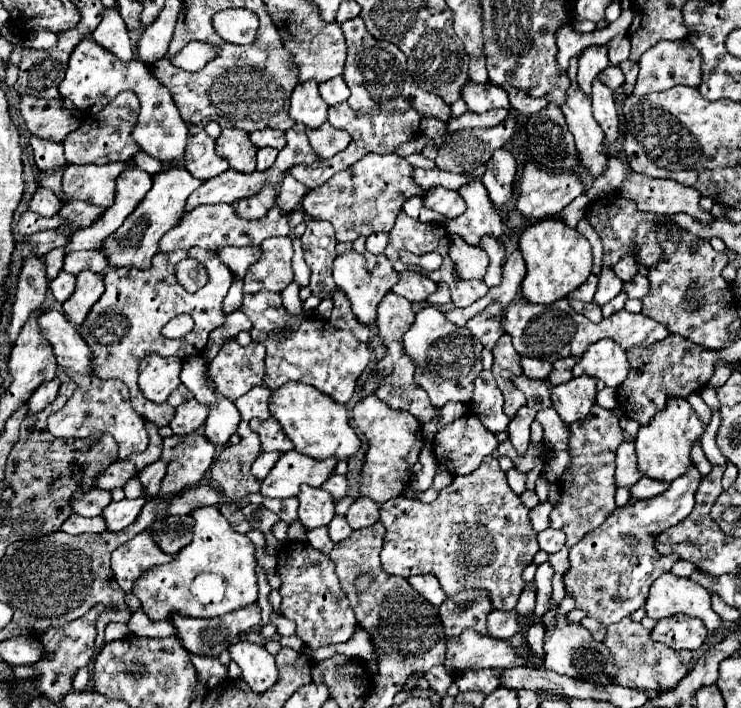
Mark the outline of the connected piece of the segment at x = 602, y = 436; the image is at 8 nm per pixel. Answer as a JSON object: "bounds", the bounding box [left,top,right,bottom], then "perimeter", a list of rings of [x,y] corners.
{"bounds":[550,405,624,547],"perimeter":[[[594,405],[586,421],[578,421],[578,425],[570,425],[570,431],[572,431],[572,437],[570,437],[568,453],[572,457],[572,465],[560,479],[562,501],[558,505],[558,511],[554,507],[550,515],[550,527],[566,533],[568,547],[576,545],[586,533],[602,525],[602,521],[610,515],[610,509],[616,509],[614,453],[618,445],[624,441],[624,431],[618,425],[618,417],[600,405]]]}

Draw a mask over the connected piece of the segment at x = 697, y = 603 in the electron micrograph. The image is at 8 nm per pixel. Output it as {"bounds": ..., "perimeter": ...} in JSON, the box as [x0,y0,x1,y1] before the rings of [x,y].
{"bounds":[646,573,722,631],"perimeter":[[[664,573],[650,587],[646,615],[652,619],[662,619],[676,613],[702,619],[708,631],[714,631],[722,625],[722,619],[710,607],[710,593],[706,589],[698,587],[690,579]]]}

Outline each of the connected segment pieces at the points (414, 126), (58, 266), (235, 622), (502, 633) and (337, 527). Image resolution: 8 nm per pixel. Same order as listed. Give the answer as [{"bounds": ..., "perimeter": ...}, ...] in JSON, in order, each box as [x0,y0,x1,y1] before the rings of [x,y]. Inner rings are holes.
[{"bounds":[290,101,420,189],"perimeter":[[[347,101],[340,103],[340,105],[334,105],[328,109],[328,123],[336,129],[342,129],[346,131],[352,141],[350,145],[336,153],[334,157],[330,159],[320,159],[320,161],[314,161],[312,165],[296,165],[290,169],[290,175],[294,175],[294,179],[298,179],[300,183],[304,183],[308,189],[314,189],[322,183],[326,183],[334,173],[338,171],[344,171],[346,167],[354,165],[356,161],[360,161],[366,153],[374,151],[374,153],[380,153],[380,155],[388,155],[388,153],[394,153],[396,147],[400,147],[402,143],[418,137],[420,133],[420,113],[416,109],[408,109],[408,111],[380,111],[380,109],[374,109],[370,113],[356,113]]]},{"bounds":[44,247,64,281],"perimeter":[[[62,247],[52,249],[50,253],[46,253],[46,255],[44,255],[44,259],[46,259],[46,275],[48,275],[48,279],[52,281],[52,279],[56,279],[56,277],[58,277],[58,273],[62,271],[62,263],[64,263]]]},{"bounds":[172,603,260,655],"perimeter":[[[252,603],[216,619],[190,619],[172,615],[182,645],[196,655],[220,655],[234,637],[260,623],[260,605]]]},{"bounds":[486,611,520,639],"perimeter":[[[492,611],[492,613],[488,615],[486,631],[488,631],[490,637],[506,639],[506,637],[512,637],[518,629],[520,629],[520,625],[518,625],[518,621],[516,621],[516,613],[514,613],[514,611],[510,611],[510,613]]]},{"bounds":[328,515,352,543],"perimeter":[[[336,515],[336,517],[334,517],[334,521],[330,521],[328,529],[330,529],[330,537],[332,537],[332,541],[334,541],[334,543],[344,541],[344,539],[346,539],[346,537],[350,537],[350,533],[352,533],[350,525],[348,525],[348,523],[346,523],[346,519],[344,519],[344,517],[340,517],[340,515]]]}]

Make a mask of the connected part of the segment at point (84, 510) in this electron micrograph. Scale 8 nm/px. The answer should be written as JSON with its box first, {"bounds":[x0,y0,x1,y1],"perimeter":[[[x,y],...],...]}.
{"bounds":[70,489,112,517],"perimeter":[[[90,489],[82,493],[74,493],[74,499],[70,501],[70,509],[82,517],[96,517],[102,513],[102,509],[112,501],[110,491],[102,489]]]}

